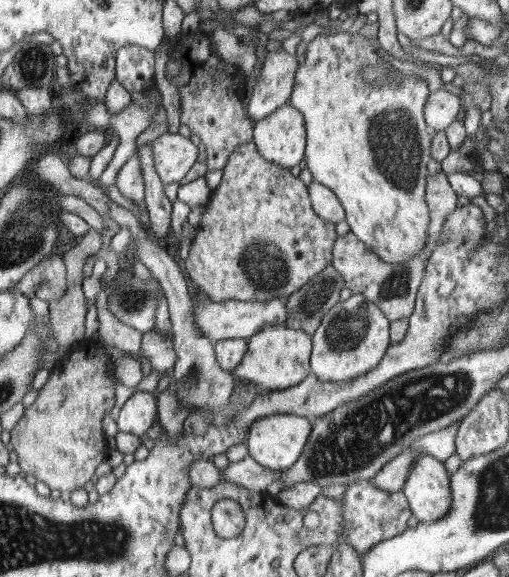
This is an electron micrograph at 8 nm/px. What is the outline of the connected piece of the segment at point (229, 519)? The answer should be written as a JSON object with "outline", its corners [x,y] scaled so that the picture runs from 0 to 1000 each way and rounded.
{"outline":[[[432,865],[415,882],[415,908],[440,934],[466,929],[483,908],[477,879],[458,865]]]}

